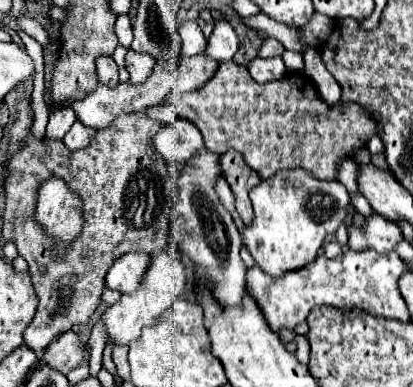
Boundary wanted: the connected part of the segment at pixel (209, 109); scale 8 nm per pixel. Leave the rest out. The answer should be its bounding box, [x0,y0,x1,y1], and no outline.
[146,62,378,180]

